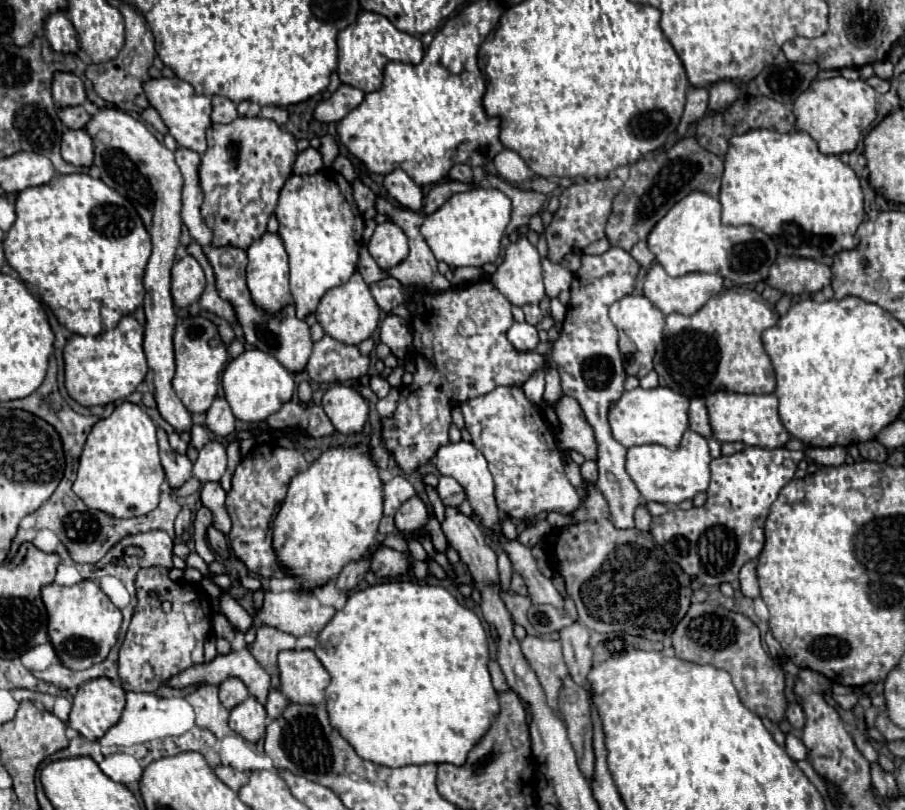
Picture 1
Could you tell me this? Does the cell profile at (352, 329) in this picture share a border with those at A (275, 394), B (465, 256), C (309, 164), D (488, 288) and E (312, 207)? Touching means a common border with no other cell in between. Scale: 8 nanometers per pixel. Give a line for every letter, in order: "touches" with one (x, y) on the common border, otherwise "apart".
A: apart
B: apart
C: apart
D: touches (375, 300)
E: touches (332, 288)

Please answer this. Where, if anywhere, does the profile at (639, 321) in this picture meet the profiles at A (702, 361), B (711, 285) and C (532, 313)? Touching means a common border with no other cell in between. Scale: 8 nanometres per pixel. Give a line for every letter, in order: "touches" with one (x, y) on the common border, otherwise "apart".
A: touches (663, 330)
B: touches (653, 303)
C: apart

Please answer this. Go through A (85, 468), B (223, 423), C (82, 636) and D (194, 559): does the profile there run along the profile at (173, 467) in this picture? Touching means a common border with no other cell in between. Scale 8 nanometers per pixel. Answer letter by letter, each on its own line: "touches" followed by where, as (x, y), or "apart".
A: touches (160, 457)
B: apart
C: apart
D: apart

